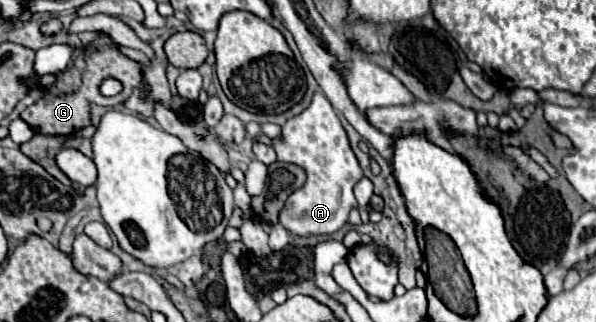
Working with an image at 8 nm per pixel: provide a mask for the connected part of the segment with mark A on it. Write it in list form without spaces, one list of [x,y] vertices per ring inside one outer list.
[[[314,92],[310,106],[282,126],[282,138],[270,140],[280,162],[292,162],[306,170],[306,184],[294,190],[280,210],[280,224],[294,236],[330,236],[346,222],[352,208],[358,208],[354,184],[364,176],[342,128],[342,122],[322,92]]]

